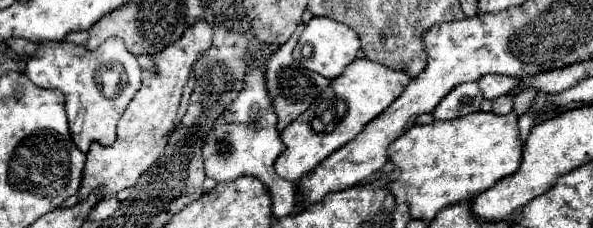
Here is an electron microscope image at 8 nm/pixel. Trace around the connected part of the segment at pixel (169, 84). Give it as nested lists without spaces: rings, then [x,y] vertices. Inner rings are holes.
[[[197,19],[185,29],[179,41],[153,55],[155,67],[151,71],[143,71],[143,85],[119,119],[115,143],[109,147],[93,143],[87,151],[79,187],[79,201],[87,199],[93,191],[97,191],[101,199],[105,199],[117,195],[125,187],[133,187],[137,179],[161,157],[167,145],[167,137],[187,111],[196,81],[194,65],[203,51],[211,47],[211,39],[213,27],[203,19]]]

